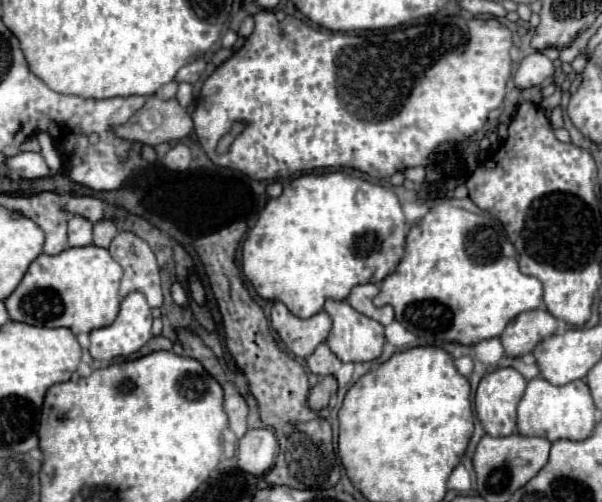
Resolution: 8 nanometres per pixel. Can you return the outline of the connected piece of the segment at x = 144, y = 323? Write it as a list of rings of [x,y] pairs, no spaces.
[[[129,293],[123,301],[121,301],[121,311],[117,315],[117,319],[103,329],[95,329],[91,331],[91,347],[89,353],[95,361],[113,361],[115,357],[125,357],[131,353],[137,353],[153,335],[151,335],[151,307],[145,301],[143,293]]]

